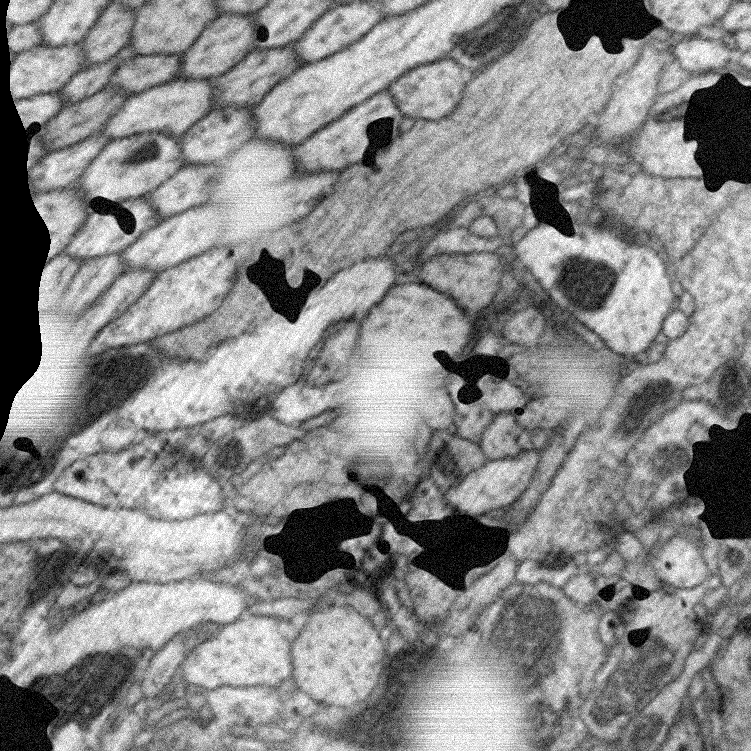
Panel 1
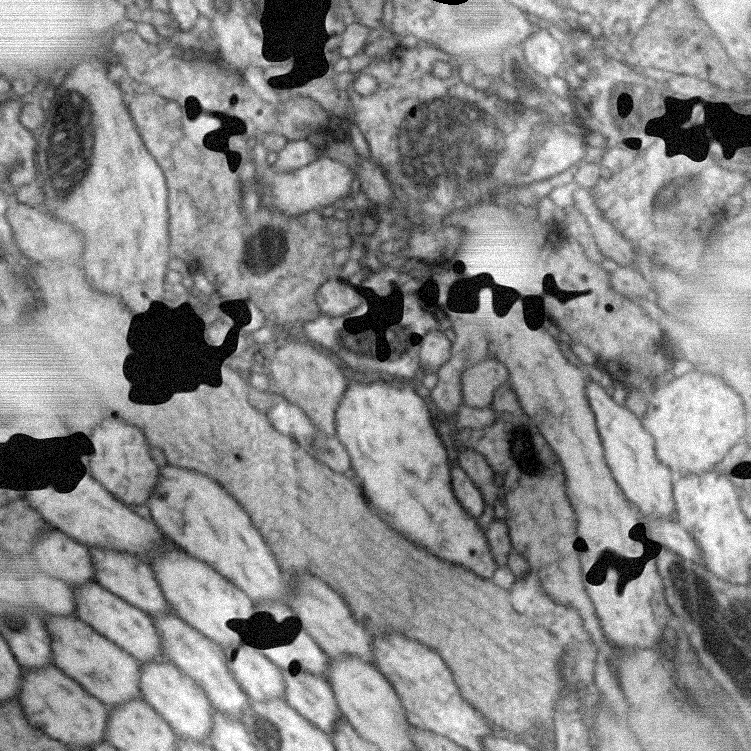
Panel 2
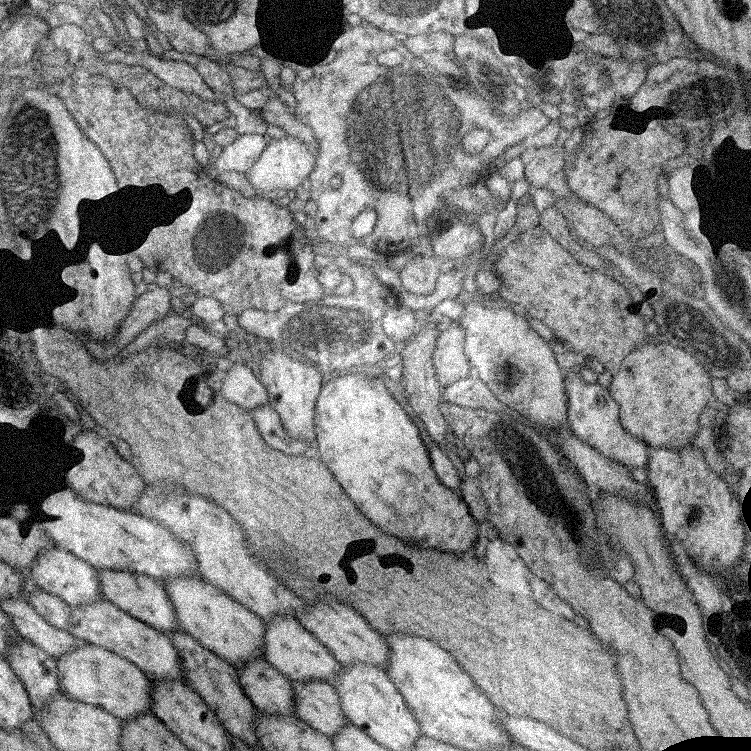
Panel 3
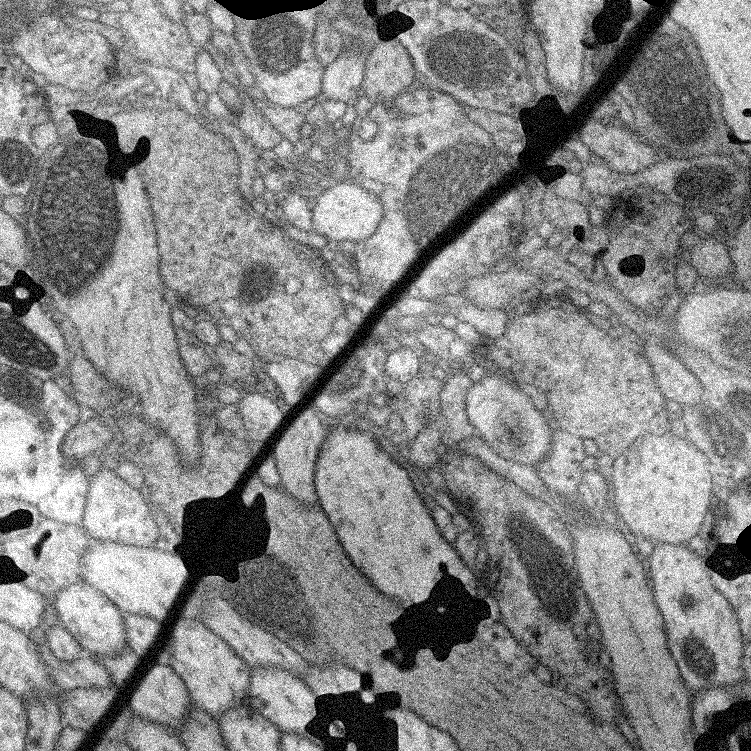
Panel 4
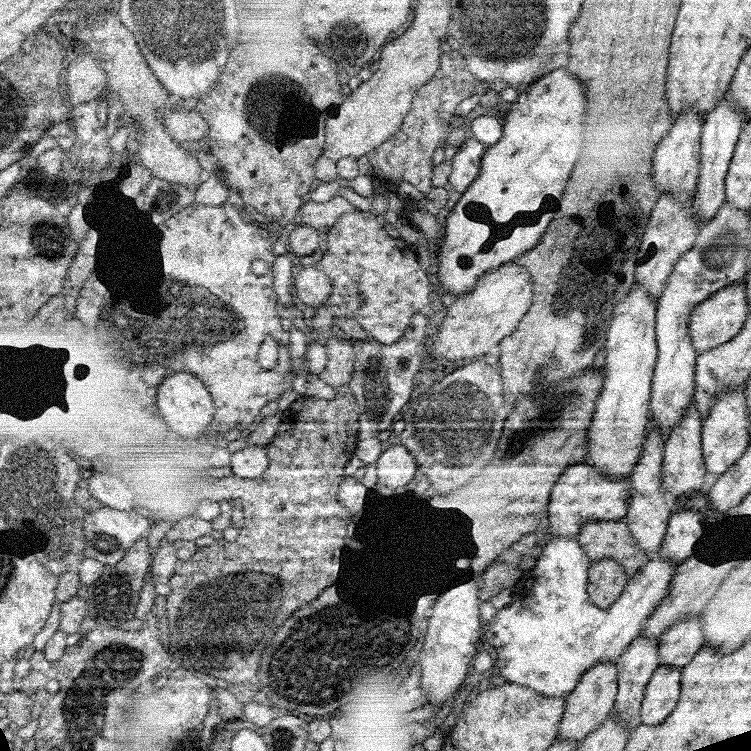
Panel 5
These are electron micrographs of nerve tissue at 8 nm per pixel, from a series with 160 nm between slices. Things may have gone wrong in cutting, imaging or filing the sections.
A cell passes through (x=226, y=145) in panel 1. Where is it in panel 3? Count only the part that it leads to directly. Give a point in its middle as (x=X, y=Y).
(x=272, y=693)

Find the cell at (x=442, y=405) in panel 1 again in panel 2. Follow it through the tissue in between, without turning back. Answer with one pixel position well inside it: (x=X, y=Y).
(x=436, y=348)

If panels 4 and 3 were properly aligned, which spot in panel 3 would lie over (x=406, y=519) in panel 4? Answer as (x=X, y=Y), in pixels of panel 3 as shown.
(x=417, y=472)

